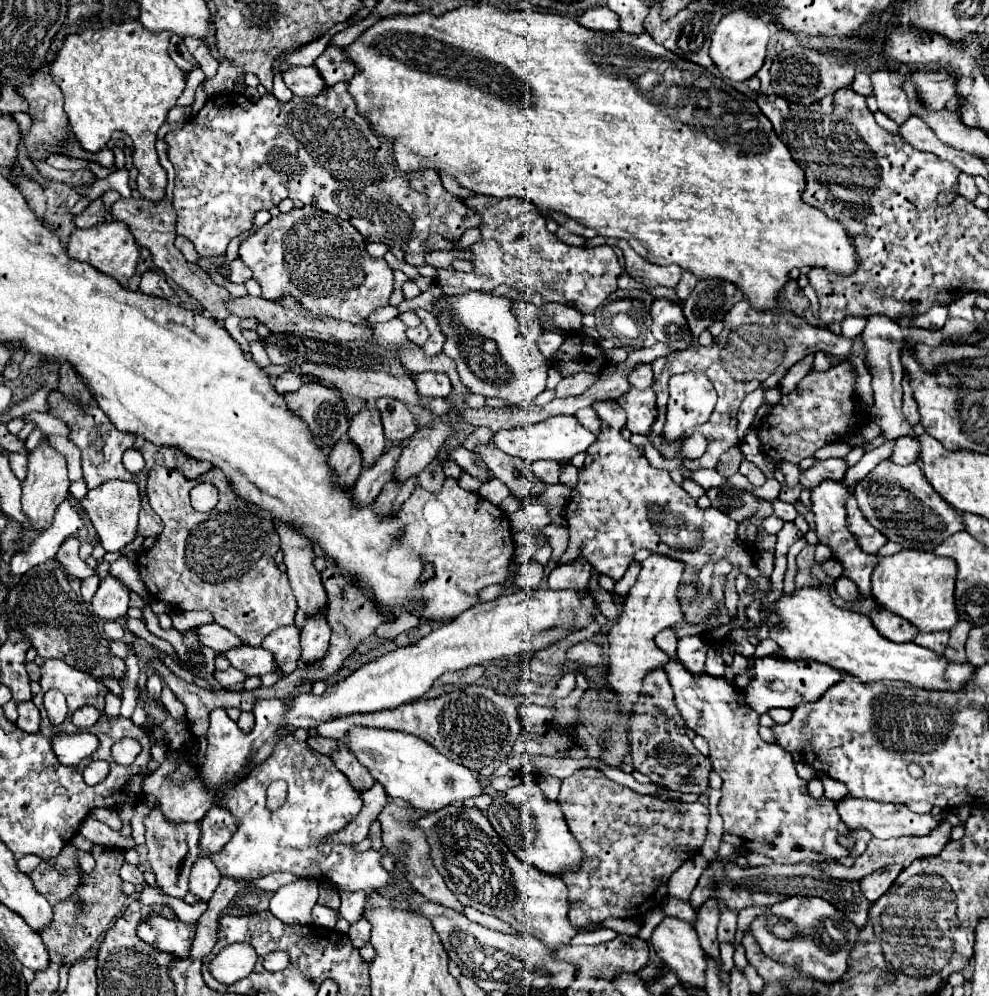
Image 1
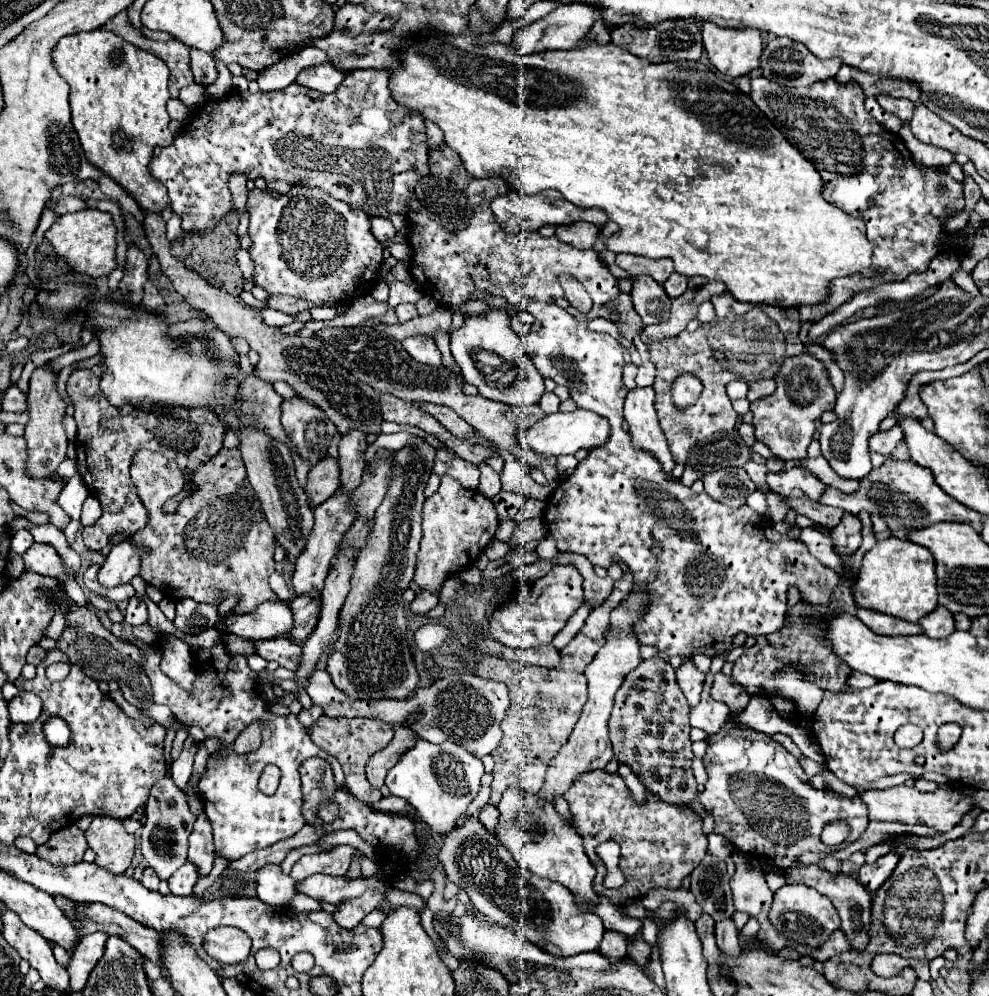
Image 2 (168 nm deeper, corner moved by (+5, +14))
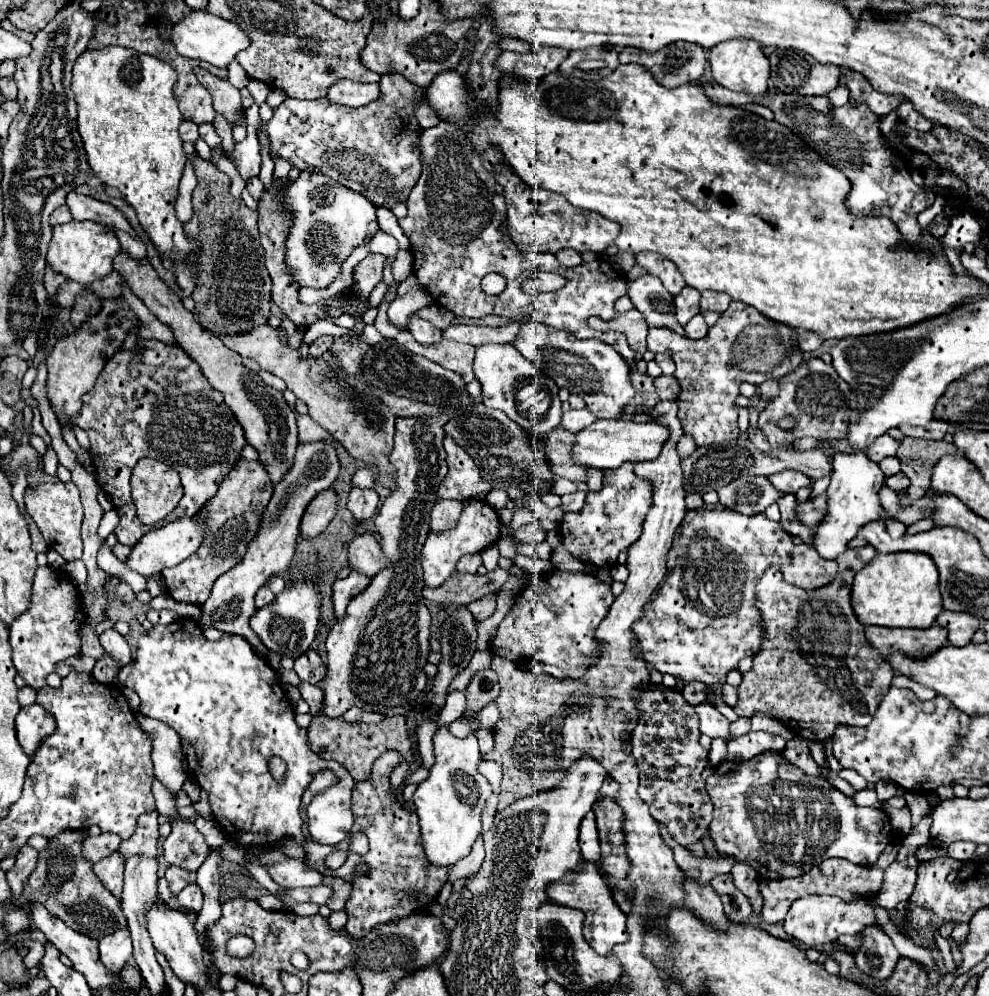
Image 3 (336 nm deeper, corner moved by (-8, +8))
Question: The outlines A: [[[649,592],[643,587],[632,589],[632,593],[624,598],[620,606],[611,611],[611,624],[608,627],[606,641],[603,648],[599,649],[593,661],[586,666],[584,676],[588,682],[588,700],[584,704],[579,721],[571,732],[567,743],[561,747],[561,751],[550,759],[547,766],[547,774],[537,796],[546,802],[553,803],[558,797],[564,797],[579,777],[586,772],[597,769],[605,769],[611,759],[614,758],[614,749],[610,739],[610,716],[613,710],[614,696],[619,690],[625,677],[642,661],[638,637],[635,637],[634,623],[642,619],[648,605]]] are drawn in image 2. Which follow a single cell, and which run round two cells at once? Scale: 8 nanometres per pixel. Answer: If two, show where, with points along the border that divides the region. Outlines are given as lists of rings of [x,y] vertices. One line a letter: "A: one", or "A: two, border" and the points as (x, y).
A: one

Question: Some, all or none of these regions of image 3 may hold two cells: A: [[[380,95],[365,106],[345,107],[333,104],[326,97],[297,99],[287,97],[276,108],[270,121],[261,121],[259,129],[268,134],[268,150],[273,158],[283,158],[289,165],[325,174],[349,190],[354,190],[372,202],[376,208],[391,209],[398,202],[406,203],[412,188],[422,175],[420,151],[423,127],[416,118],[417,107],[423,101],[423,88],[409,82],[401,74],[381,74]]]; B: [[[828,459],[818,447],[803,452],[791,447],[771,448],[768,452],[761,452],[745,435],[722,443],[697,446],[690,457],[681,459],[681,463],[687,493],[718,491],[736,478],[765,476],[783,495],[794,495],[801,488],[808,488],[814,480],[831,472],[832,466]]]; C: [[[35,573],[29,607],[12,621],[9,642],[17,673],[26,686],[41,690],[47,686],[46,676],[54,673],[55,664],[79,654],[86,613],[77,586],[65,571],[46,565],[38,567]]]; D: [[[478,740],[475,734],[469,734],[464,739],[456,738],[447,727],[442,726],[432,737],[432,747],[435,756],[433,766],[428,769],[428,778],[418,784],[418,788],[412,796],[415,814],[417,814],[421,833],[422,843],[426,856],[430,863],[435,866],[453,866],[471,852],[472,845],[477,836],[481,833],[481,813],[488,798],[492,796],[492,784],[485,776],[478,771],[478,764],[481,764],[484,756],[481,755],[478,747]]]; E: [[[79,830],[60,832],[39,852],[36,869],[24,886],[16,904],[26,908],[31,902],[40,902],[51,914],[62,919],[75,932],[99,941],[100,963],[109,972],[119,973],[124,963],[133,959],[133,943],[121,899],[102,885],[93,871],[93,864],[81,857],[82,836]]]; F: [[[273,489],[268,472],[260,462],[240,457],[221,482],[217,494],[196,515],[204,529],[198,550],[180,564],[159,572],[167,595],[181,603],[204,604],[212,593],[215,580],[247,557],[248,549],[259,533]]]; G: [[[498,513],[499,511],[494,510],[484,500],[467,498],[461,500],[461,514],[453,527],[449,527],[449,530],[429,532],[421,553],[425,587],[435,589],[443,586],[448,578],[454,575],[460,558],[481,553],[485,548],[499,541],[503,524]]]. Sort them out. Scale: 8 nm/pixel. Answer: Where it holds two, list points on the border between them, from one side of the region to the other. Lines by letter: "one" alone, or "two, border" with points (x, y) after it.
A: one
B: two, border (767, 476), (771, 473), (790, 469), (805, 473), (812, 481)
C: one
D: one
E: two, border (126, 929), (118, 929), (115, 932), (107, 933), (99, 941)
F: one
G: one

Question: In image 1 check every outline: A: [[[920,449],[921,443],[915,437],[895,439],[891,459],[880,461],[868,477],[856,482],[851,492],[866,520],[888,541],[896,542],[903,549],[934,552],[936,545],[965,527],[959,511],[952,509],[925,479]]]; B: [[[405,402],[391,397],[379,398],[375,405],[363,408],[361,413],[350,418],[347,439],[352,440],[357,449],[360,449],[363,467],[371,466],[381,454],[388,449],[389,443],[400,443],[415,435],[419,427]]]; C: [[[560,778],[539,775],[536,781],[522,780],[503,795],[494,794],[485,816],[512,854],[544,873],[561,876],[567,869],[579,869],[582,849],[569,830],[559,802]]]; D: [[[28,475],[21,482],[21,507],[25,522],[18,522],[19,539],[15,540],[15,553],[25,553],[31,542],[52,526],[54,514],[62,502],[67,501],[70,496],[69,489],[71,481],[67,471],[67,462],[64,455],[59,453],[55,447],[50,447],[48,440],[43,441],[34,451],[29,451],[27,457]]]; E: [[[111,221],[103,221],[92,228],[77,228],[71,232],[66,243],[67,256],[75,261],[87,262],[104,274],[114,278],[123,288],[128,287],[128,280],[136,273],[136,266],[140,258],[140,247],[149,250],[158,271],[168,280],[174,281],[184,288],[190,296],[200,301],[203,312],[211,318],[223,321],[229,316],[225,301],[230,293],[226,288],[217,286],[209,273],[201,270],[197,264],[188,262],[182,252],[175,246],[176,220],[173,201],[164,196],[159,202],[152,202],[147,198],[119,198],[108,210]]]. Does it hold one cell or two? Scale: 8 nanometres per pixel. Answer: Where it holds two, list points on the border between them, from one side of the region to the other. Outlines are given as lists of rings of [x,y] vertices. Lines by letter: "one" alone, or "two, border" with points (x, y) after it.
A: two, border (891, 458), (898, 464), (919, 463)
B: two, border (372, 407), (379, 412), (383, 436), (388, 443)
C: two, border (536, 781), (541, 791), (549, 799), (558, 800)
D: one
E: two, border (112, 220), (122, 220), (131, 231), (139, 247)

